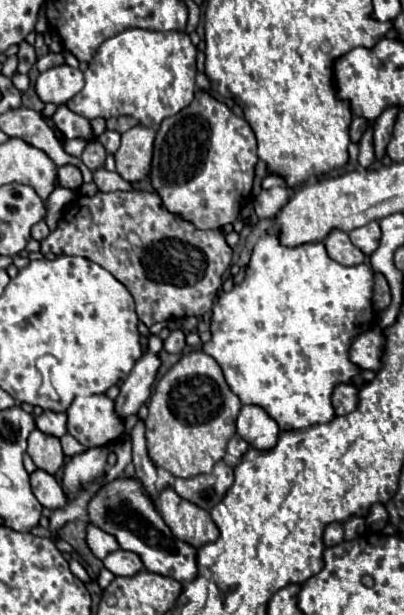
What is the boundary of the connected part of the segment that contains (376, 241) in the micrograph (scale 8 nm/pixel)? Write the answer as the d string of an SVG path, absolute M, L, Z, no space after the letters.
M376 221L364 225L364 227L358 227L354 231L348 233L350 235L350 241L364 253L364 255L372 255L378 245L380 245L380 225Z

